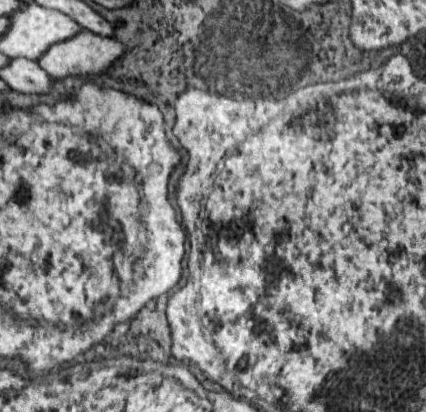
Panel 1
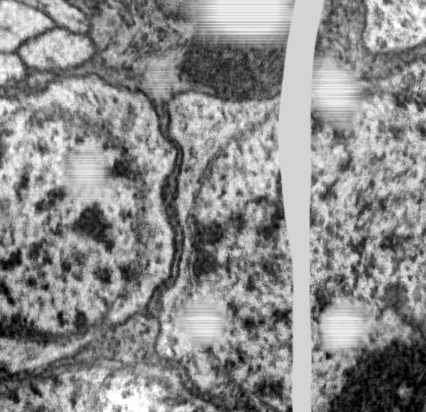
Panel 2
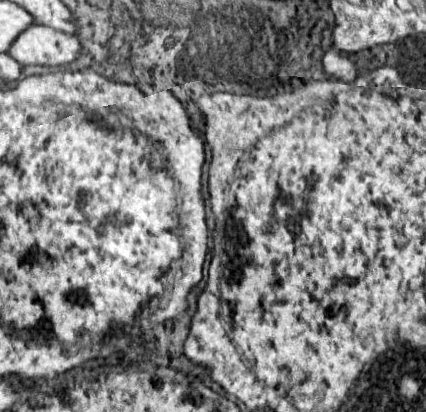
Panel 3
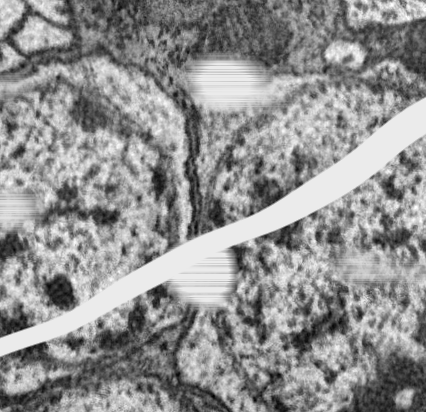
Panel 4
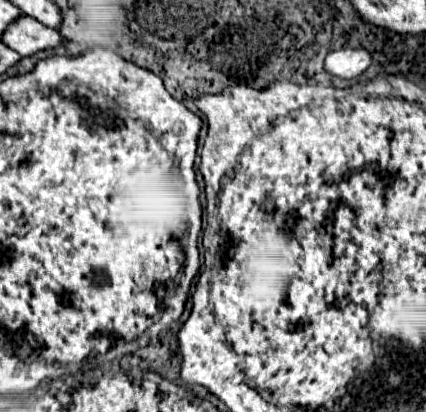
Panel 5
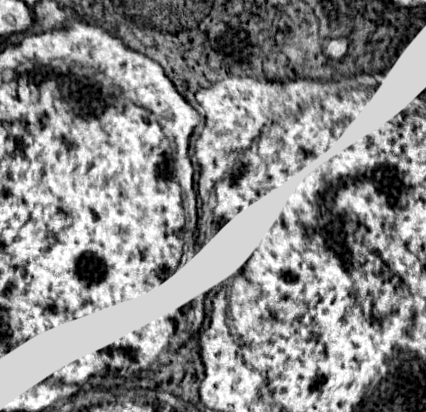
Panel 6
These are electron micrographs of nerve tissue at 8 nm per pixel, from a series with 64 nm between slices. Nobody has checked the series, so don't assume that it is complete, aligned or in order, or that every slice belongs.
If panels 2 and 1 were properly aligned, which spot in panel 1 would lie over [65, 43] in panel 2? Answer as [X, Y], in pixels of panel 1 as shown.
[77, 43]

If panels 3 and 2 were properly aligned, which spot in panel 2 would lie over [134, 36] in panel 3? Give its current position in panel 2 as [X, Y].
[141, 35]

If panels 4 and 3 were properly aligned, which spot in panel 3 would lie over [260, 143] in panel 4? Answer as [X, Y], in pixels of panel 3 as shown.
[281, 154]

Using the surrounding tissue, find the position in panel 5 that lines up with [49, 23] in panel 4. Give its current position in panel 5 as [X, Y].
[52, 29]

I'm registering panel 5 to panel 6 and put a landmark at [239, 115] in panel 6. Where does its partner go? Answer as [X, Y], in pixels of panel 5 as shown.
[241, 117]

